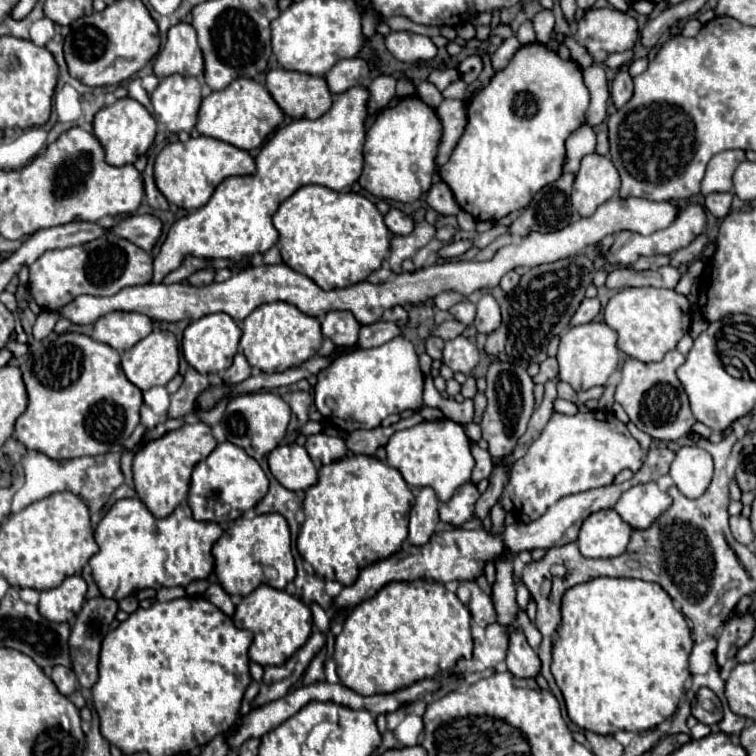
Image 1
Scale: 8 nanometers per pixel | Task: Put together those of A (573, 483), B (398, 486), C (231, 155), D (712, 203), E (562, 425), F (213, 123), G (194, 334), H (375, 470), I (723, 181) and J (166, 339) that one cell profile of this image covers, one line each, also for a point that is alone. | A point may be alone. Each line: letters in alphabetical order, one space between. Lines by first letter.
A E
B H
C
D
F
G
I
J

